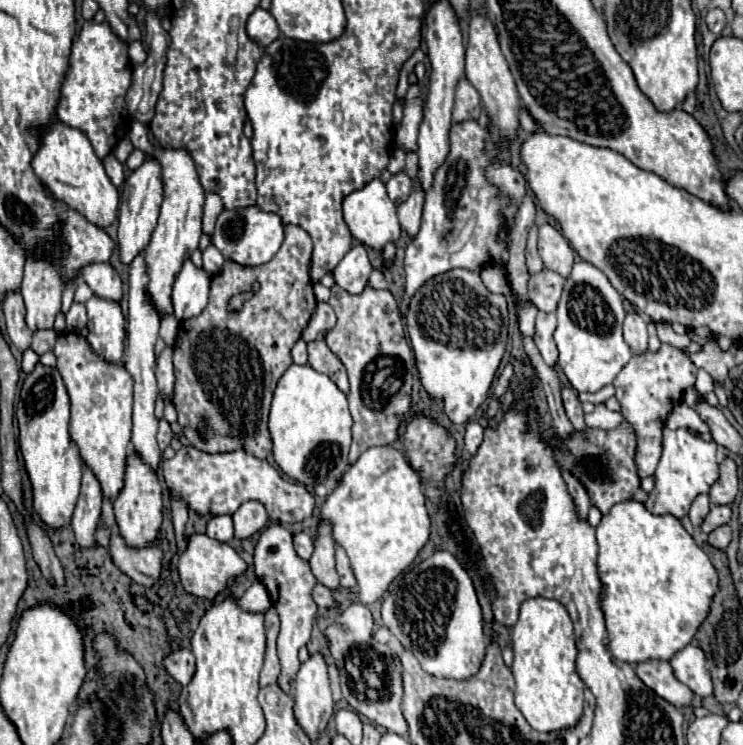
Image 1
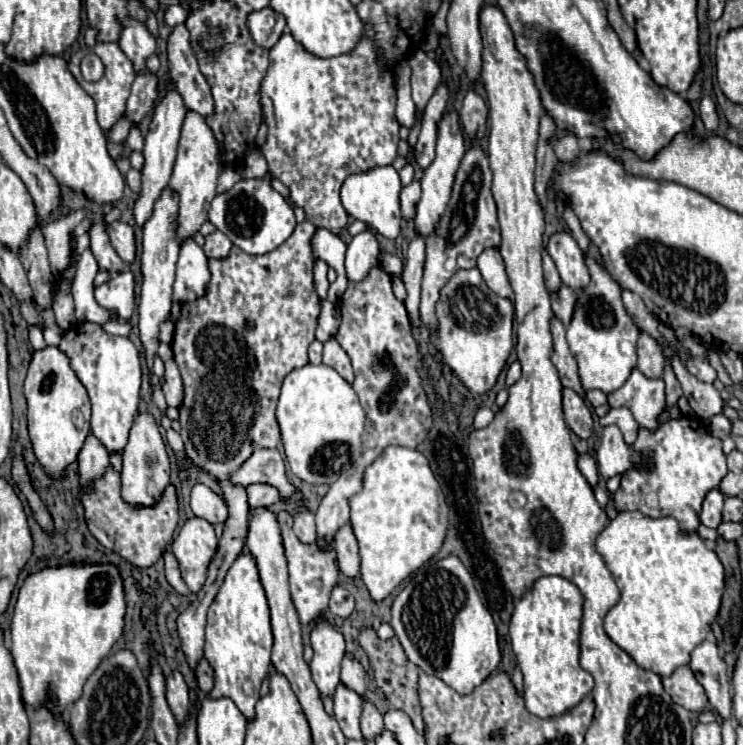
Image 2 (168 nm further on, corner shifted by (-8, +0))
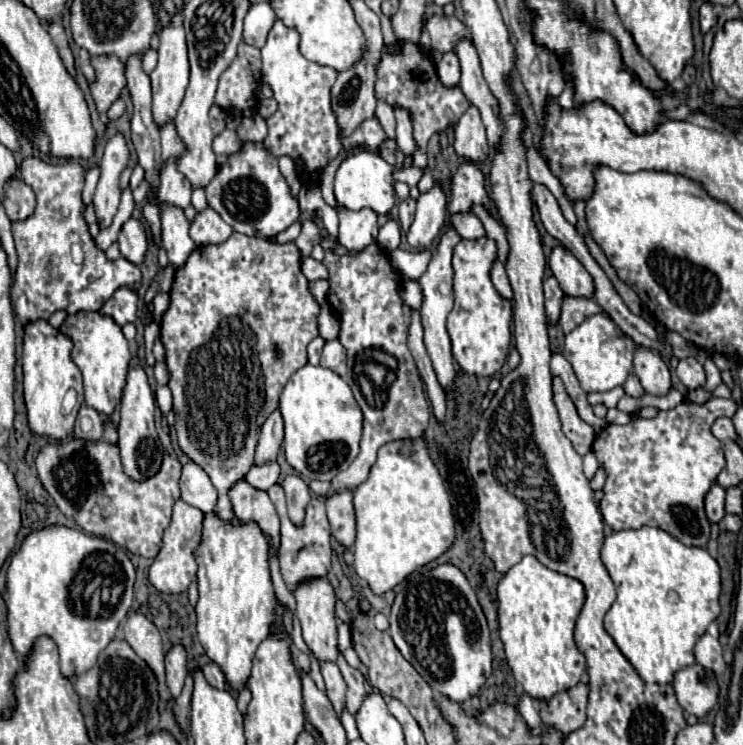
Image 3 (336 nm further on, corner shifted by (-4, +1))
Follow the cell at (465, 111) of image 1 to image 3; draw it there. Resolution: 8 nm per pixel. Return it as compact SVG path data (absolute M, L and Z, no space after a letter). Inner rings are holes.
M470 105L456 125L454 149L460 157L468 161L484 161L490 155L490 145L486 141L486 129L480 119L478 107Z

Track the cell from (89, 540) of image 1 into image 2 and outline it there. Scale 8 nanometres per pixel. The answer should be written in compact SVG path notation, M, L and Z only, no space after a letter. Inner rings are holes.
M88 434L84 440L84 446L78 454L78 476L80 486L90 484L94 478L100 478L108 466L108 450L102 446L102 442Z

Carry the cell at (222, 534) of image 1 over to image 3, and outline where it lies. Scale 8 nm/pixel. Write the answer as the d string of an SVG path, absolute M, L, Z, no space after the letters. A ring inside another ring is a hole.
M192 461L182 467L180 493L188 505L194 505L202 513L212 513L216 509L216 489L210 483L208 475Z

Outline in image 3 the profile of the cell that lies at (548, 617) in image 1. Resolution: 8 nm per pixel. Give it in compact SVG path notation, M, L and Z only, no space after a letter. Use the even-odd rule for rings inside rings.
M526 555L498 583L500 639L516 683L538 701L546 701L580 683L586 673L586 659L574 643L574 623L584 605L580 581L544 567L536 557Z

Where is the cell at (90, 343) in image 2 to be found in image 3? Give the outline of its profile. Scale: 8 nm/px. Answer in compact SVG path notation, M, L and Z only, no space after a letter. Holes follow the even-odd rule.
M74 313L68 315L62 323L60 331L72 339L72 361L78 365L82 377L84 377L84 395L86 405L92 409L98 409L98 413L112 417L114 409L120 405L122 389L126 387L126 377L130 371L132 353L128 347L128 341L122 333L122 329L102 313Z

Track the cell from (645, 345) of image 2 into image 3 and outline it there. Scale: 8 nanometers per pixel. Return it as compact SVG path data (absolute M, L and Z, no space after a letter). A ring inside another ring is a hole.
M638 347L634 353L634 373L640 379L642 387L650 395L666 395L670 391L672 379L668 363L650 349Z

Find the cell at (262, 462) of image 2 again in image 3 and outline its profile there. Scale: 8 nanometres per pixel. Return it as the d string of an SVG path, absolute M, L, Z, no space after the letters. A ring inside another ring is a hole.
M276 409L262 425L262 433L260 433L260 441L258 441L258 447L256 447L254 465L274 463L282 441L284 441L284 423L282 423L282 417L280 417L280 411Z

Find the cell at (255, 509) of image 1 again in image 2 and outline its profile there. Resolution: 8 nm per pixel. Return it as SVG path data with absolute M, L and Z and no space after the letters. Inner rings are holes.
M250 484L246 490L250 506L272 506L280 500L280 492L270 484Z

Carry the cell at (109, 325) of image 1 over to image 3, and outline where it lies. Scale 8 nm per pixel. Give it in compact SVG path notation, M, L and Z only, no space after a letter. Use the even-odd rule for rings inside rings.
M26 159L22 165L22 179L26 185L30 185L36 193L36 211L30 219L12 223L12 233L16 241L18 251L18 271L16 281L12 285L12 303L16 317L26 325L28 321L48 319L54 311L64 309L66 313L78 313L78 311L100 311L104 301L110 299L120 287L128 287L138 291L142 283L140 269L120 257L118 261L108 261L102 251L94 247L94 241L88 233L88 225L84 223L84 205L82 205L82 187L84 187L84 169L74 161L64 163L44 163L40 159ZM72 245L80 245L84 253L84 261L76 263L72 257Z

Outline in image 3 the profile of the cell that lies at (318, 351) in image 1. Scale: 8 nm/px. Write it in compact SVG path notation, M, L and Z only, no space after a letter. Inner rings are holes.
M338 339L328 341L324 345L322 357L320 357L320 365L328 367L334 373L338 373L340 377L344 377L344 373L346 373L346 349L340 345Z

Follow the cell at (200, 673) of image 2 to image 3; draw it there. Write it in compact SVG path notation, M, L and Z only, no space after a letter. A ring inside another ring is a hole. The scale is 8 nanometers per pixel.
M206 663L206 665L202 667L202 673L204 673L206 681L208 681L212 687L216 687L216 689L224 689L224 687L226 687L224 675L222 675L222 671L220 671L220 667L218 667L216 663Z

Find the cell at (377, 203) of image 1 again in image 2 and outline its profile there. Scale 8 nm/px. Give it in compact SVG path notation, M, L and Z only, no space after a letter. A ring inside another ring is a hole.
M376 166L366 172L348 176L340 188L340 198L342 198L344 210L352 218L366 222L370 228L374 228L378 234L386 238L396 238L400 234L400 220L402 220L400 200L398 200L400 190L402 190L402 184L394 166Z

